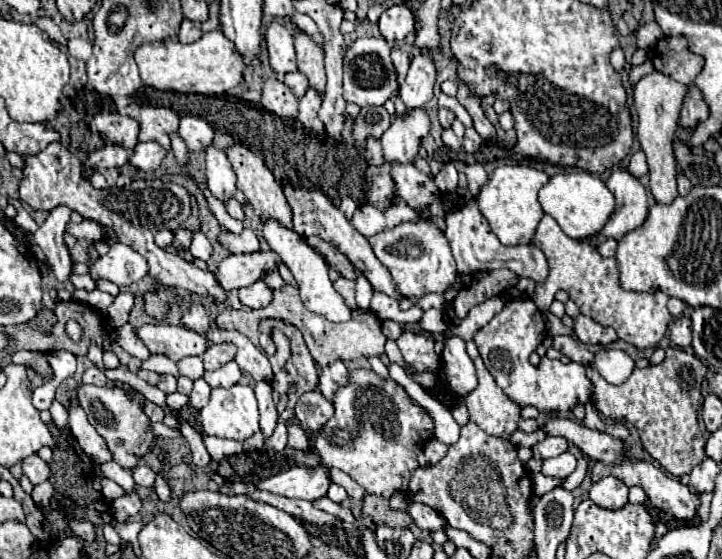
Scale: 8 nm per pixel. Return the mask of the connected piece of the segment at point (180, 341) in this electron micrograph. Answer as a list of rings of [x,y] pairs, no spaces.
[[[141,325],[137,335],[151,353],[165,355],[171,361],[179,361],[189,355],[201,357],[207,349],[203,335],[181,325]]]

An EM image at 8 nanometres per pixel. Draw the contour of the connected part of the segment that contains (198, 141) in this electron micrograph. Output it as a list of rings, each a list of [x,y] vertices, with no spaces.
[[[185,115],[181,117],[179,123],[179,135],[185,141],[187,149],[191,151],[201,151],[213,141],[213,129],[207,121],[195,115]]]

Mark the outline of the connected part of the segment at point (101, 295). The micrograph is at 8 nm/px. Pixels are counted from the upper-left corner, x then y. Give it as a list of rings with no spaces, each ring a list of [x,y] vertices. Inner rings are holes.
[[[95,288],[93,291],[79,291],[79,289],[75,289],[75,291],[73,291],[73,299],[79,301],[79,303],[98,308],[100,312],[105,311],[114,301],[113,296],[100,291],[98,288]]]

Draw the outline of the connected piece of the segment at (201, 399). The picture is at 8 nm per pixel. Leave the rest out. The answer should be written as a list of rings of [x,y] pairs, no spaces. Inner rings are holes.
[[[197,379],[195,385],[193,385],[193,391],[191,391],[191,397],[189,397],[191,407],[203,409],[207,405],[207,401],[209,401],[209,391],[211,391],[211,387],[203,379]]]

